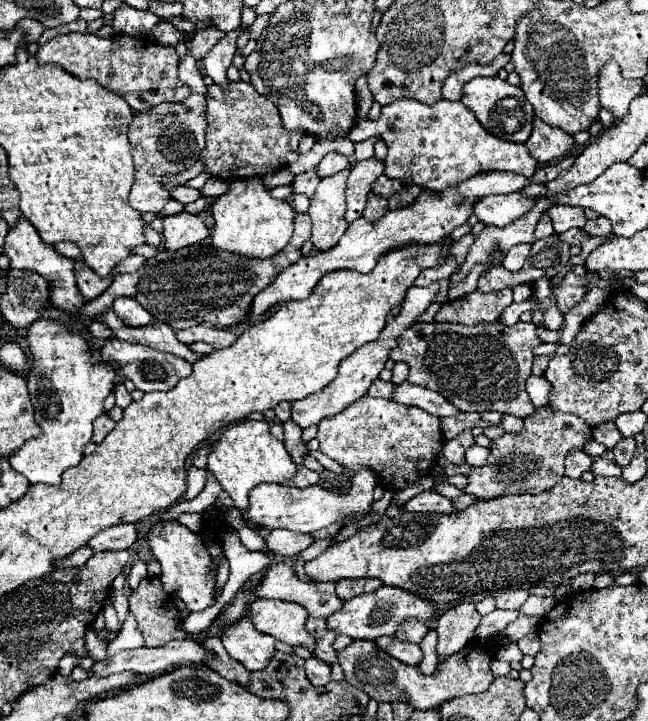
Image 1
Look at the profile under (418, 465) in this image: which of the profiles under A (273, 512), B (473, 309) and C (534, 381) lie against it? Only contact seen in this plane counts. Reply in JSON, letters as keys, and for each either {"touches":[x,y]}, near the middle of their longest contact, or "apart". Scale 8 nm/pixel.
{"A":{"touches":[365,469]},"B":"apart","C":"apart"}

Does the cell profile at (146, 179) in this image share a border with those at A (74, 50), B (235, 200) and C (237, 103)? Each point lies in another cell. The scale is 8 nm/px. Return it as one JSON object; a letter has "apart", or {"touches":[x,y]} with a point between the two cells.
{"A":{"touches":[162,102]},"B":"apart","C":{"touches":[205,128]}}

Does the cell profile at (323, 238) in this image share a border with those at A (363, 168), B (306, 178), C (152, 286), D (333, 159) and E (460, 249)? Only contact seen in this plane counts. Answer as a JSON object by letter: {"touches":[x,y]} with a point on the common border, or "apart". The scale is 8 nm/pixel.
{"A":{"touches":[345,195]},"B":{"touches":[315,189]},"C":{"touches":[311,224]},"D":{"touches":[336,173]},"E":"apart"}

